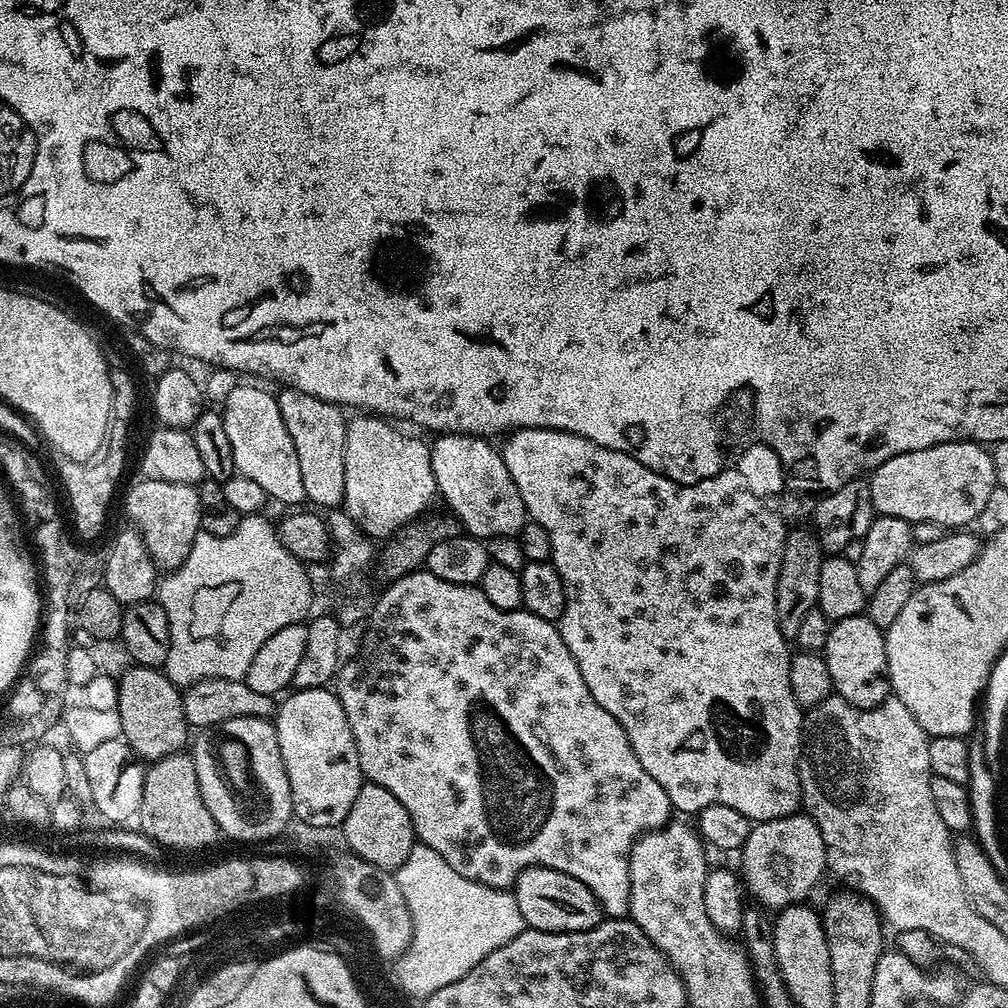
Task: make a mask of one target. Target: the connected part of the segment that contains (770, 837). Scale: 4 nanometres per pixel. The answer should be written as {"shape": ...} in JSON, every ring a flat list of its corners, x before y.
{"shape":[[793,814,761,820,753,827,738,853,739,871,747,895,752,896,761,909,783,910,792,904,807,901,808,895,816,888,816,883,826,876,826,850,822,842,822,830,807,814]]}

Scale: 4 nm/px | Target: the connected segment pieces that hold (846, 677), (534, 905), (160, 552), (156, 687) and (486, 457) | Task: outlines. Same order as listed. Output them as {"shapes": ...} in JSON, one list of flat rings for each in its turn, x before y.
{"shapes":[[[867,614,851,616,835,621,828,629,823,650,826,666,830,666,830,678,835,695,841,696,855,708,876,708,889,699,888,642,885,633]],[[528,868,521,872,514,885,514,895,525,925,539,932,585,932,597,928,602,919,602,909,596,895,585,884,578,882,578,878,570,878,570,874,562,874,553,868]],[[143,478,137,481,124,500,124,508,133,520,129,521,144,539,146,550,157,569,180,568,194,546,194,538,201,532,202,501,199,491,193,485,182,482,158,482]],[[132,666,124,677,119,677,118,683,120,689,116,711,121,716,122,736,135,750,137,757,155,762,181,751,185,747,183,744,189,743,190,725,184,717,184,697,181,689,163,671]],[[449,432,435,437,431,441,432,469,436,479,436,490,439,499,448,503,447,511,460,521,460,527,467,535,487,542,495,536,519,537,528,520,528,512,522,502,522,494,518,494,518,486,514,478,510,478,510,470,506,470,506,462,499,451,491,448,487,439,478,436,464,436,461,432]]]}

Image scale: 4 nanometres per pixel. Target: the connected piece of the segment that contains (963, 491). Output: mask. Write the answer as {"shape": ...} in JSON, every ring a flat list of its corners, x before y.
{"shape":[[955,440,890,458,875,468,867,486,872,507,881,516,902,518,911,525,934,523,943,530,960,530,975,521,997,483,991,451,979,442]]}

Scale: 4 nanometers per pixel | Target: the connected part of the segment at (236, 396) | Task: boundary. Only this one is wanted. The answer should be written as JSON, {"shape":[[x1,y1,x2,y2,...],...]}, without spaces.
{"shape":[[237,383,222,405,226,434,230,437,230,446,234,446,237,473,258,482,273,501,292,504,288,506,303,505,306,497,302,469,298,466,298,453,294,450,290,430,286,430,286,422,282,422,282,410,278,410,278,402,271,391,259,388,256,385,259,383,248,383,252,384]]}

